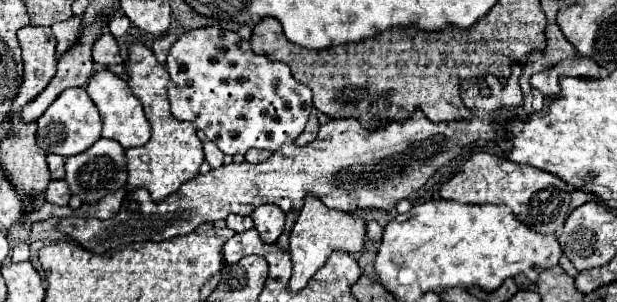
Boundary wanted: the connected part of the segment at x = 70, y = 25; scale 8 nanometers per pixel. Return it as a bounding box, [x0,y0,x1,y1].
[52,17,82,53]

